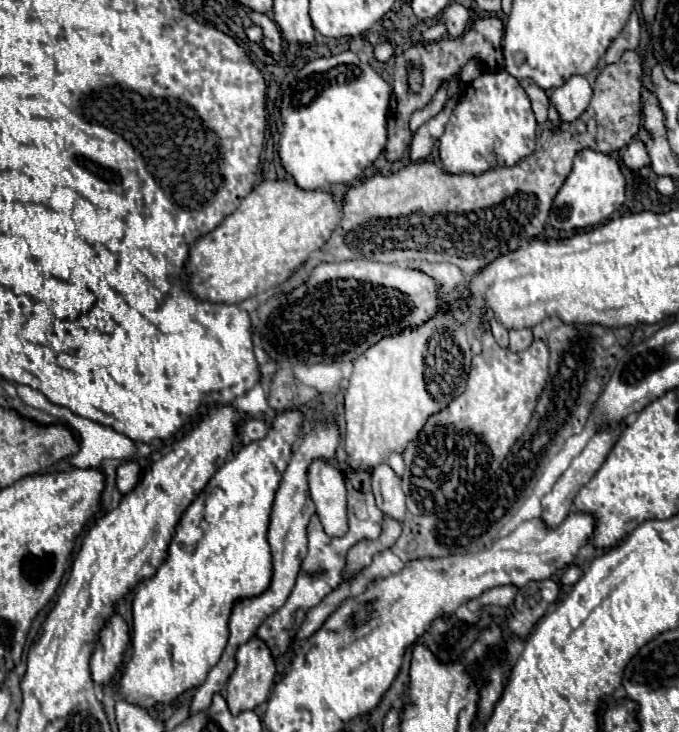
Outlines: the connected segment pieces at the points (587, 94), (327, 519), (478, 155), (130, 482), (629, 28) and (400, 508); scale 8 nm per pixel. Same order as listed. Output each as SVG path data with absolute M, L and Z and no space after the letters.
M572 76L562 86L552 90L552 104L566 122L574 122L590 104L592 88L584 76Z
M314 460L308 466L308 484L324 532L344 536L348 530L344 474L326 460Z
M488 72L468 84L464 96L452 110L450 122L440 138L440 160L444 170L452 174L462 174L462 172L482 174L496 166L516 164L518 160L530 156L534 152L534 146L536 146L536 120L524 88L508 72L494 72L494 74Z
M128 460L122 466L118 466L118 470L116 470L116 484L118 484L120 492L122 494L130 492L136 486L138 476L140 476L140 466L138 466L136 460Z
M632 10L624 30L620 32L620 36L616 36L610 44L610 48L606 50L606 62L616 62L620 60L622 52L626 50L636 50L638 48L638 42L640 42L640 20L638 20L638 12Z
M386 462L374 468L372 490L376 496L378 508L386 516L392 516L402 522L406 514L406 496L402 492L402 480Z

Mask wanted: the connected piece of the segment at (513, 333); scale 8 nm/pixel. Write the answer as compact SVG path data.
M530 328L510 330L510 350L512 350L512 352L526 350L532 340L534 340L534 336L532 336L532 330L530 330Z

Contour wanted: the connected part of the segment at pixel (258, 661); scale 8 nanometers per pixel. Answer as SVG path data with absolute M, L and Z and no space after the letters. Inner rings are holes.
M252 638L246 644L242 644L236 654L236 670L232 672L226 692L224 692L230 712L236 716L244 710L254 710L258 708L258 704L264 704L274 684L274 676L276 676L276 666L274 666L274 658L270 656L270 650L266 648L266 644L258 638Z

